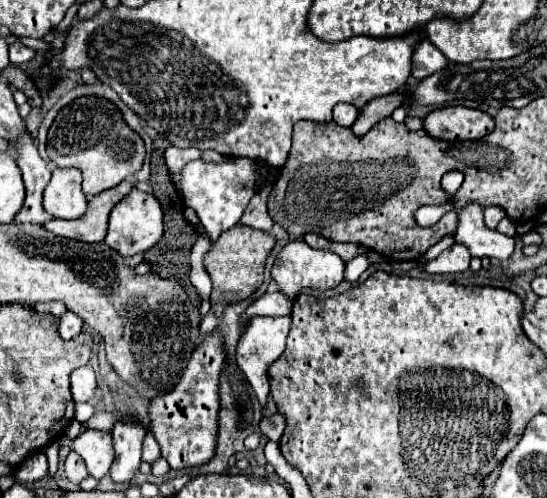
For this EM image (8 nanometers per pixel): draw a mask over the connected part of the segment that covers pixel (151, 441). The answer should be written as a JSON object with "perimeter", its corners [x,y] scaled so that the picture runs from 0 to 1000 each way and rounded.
{"perimeter":[[[278,867],[267,871],[263,880],[263,900],[260,900],[260,924],[267,924],[271,932],[278,932],[285,920],[293,916],[293,900],[289,900],[289,888],[285,880],[278,876]]]}

